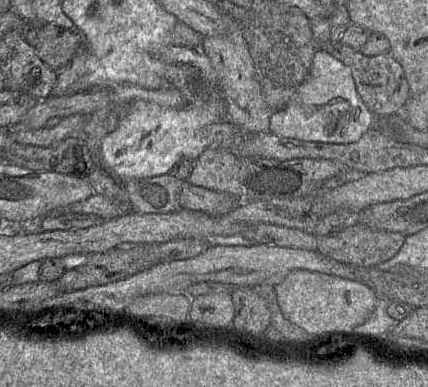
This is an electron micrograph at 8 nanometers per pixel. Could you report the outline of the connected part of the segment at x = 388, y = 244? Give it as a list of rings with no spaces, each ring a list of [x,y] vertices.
[[[359,222],[354,226],[344,228],[333,237],[316,235],[316,251],[344,264],[359,267],[376,267],[394,257],[405,243],[405,239],[406,236],[402,233],[375,230]]]

